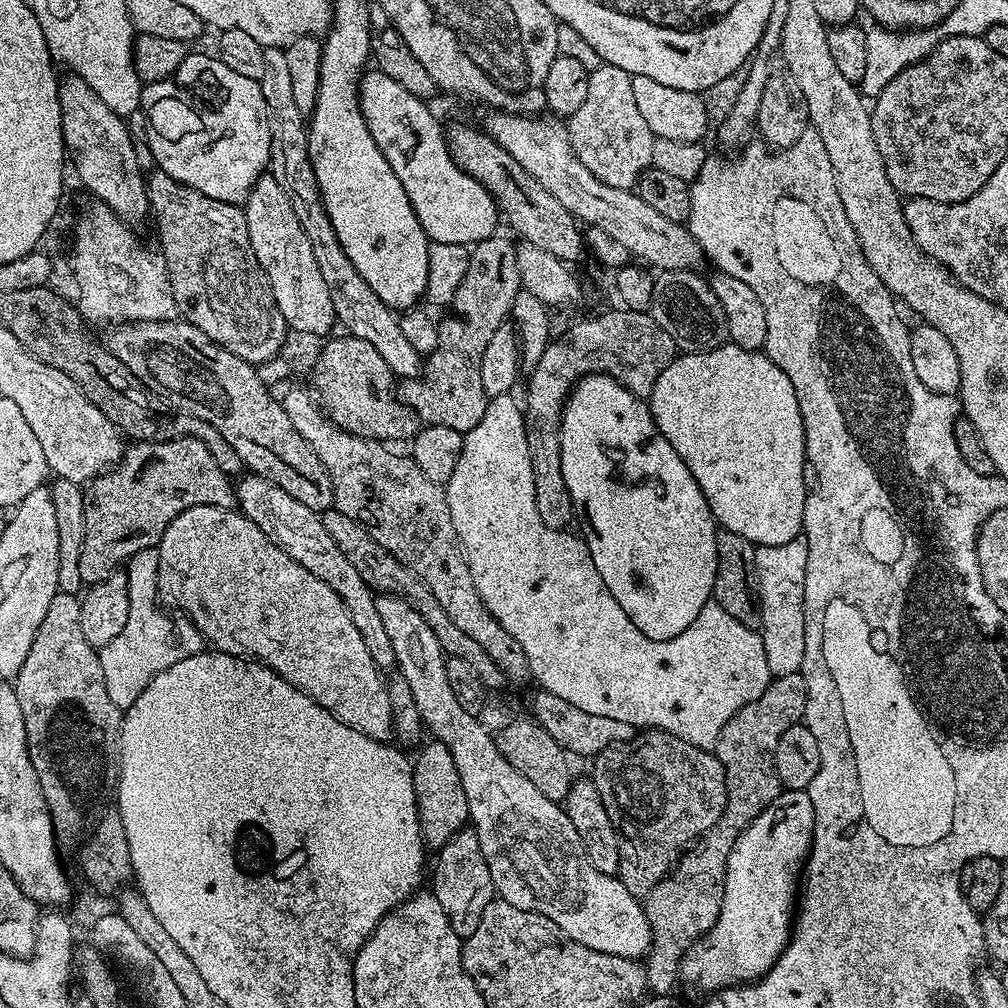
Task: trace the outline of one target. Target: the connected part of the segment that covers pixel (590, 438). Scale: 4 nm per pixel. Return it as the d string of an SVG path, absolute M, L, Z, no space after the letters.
M593 374L580 377L575 388L568 393L567 400L564 401L564 413L560 419L560 457L562 458L562 478L566 478L566 490L570 490L572 511L578 524L580 520L579 535L586 542L590 550L590 558L594 558L594 566L598 574L602 574L602 582L606 582L618 606L626 610L634 626L638 626L638 630L642 630L646 638L669 640L682 634L682 630L686 630L686 626L690 626L690 622L698 618L698 610L702 610L702 606L706 606L712 600L712 587L718 566L718 550L716 549L718 525L694 474L690 474L686 462L678 458L678 450L674 450L674 446L666 442L662 430L658 430L652 417L649 401L645 397L635 396L629 388L622 386L613 376Z

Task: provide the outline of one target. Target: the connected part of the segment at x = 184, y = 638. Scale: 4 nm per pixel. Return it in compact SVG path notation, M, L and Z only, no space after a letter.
M156 548L135 552L127 561L126 571L130 594L130 614L126 618L126 626L122 626L122 634L118 634L114 642L99 649L102 678L106 678L106 694L110 694L110 702L114 702L114 706L122 710L134 706L138 694L142 694L142 690L146 690L146 686L155 676L162 674L162 670L170 670L174 662L182 662L182 658L190 658L205 651L206 648L204 635L192 625L191 620L187 618L171 620L167 616L169 613L158 603Z

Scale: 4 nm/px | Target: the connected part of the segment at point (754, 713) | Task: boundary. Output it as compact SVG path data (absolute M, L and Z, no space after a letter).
M801 671L777 676L762 695L742 706L742 710L734 713L730 722L722 726L722 734L718 734L714 749L718 762L722 762L724 767L728 791L722 818L685 851L689 852L681 860L679 857L675 861L675 870L669 871L642 900L653 933L652 947L646 957L648 988L653 993L673 991L672 987L680 980L680 962L685 952L697 940L707 936L714 922L718 922L730 850L742 830L780 795L782 785L776 773L774 754L782 734L786 734L792 724L803 721L806 702L806 678Z

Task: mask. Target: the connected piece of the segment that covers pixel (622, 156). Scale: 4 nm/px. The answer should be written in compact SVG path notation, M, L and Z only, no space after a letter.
M601 62L589 71L582 106L578 106L578 110L566 120L568 140L582 166L604 184L629 190L635 189L640 183L640 175L652 167L654 150L652 131L642 119L634 98L632 78L626 70Z

